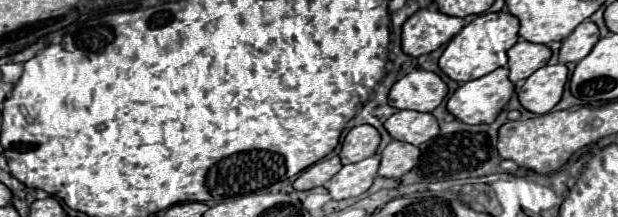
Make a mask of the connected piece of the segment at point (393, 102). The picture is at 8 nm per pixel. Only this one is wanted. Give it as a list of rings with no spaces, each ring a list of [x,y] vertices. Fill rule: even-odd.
[[[415,70],[397,80],[389,92],[389,106],[397,110],[433,112],[447,96],[447,84],[427,70]]]

